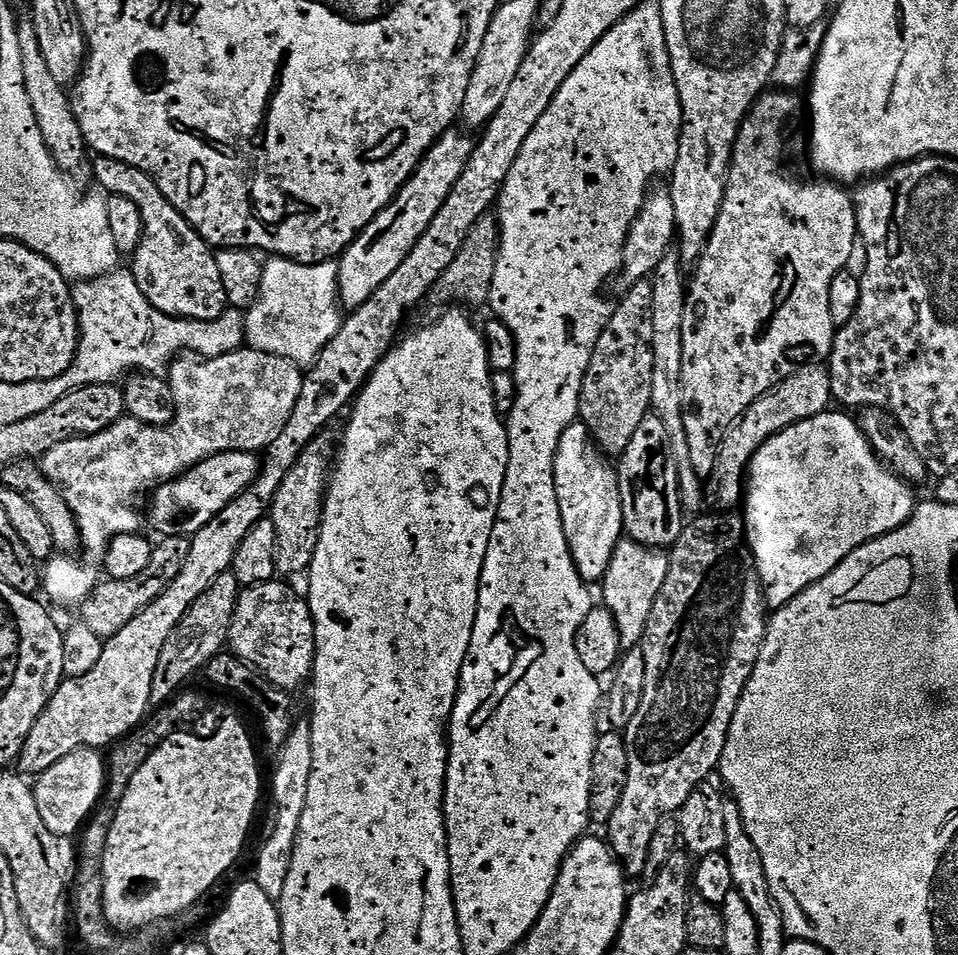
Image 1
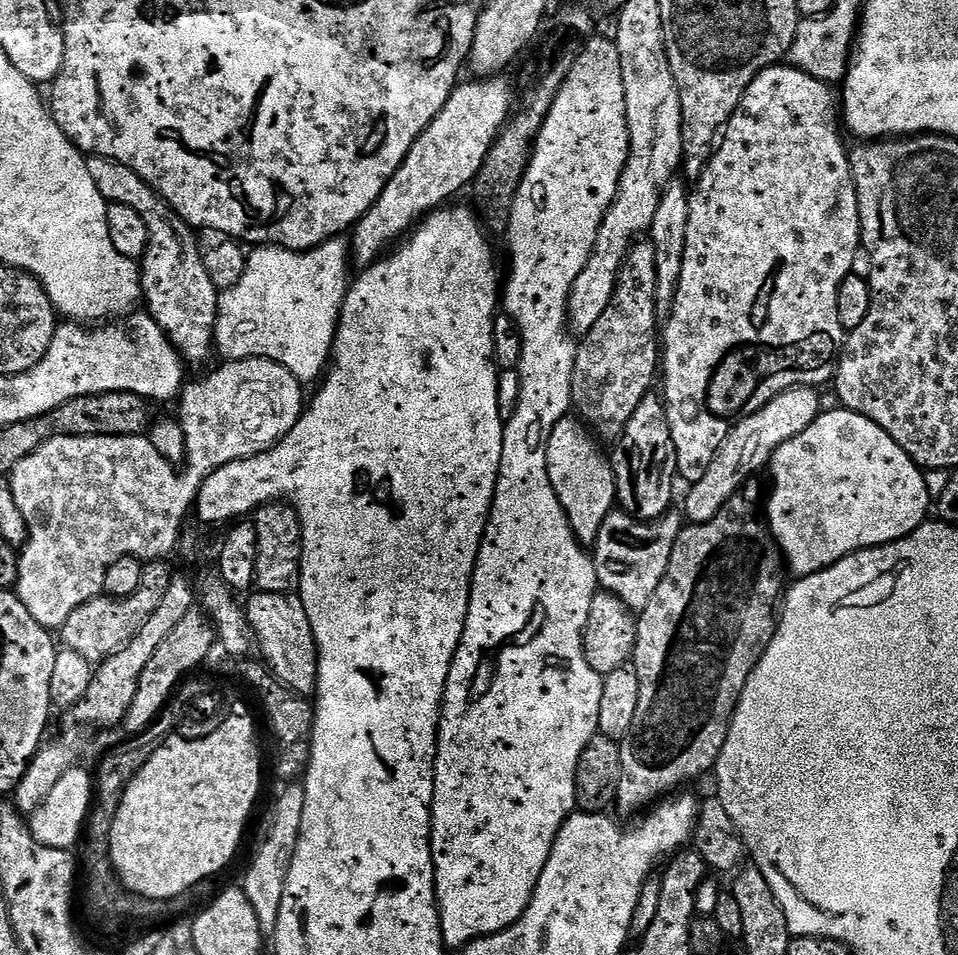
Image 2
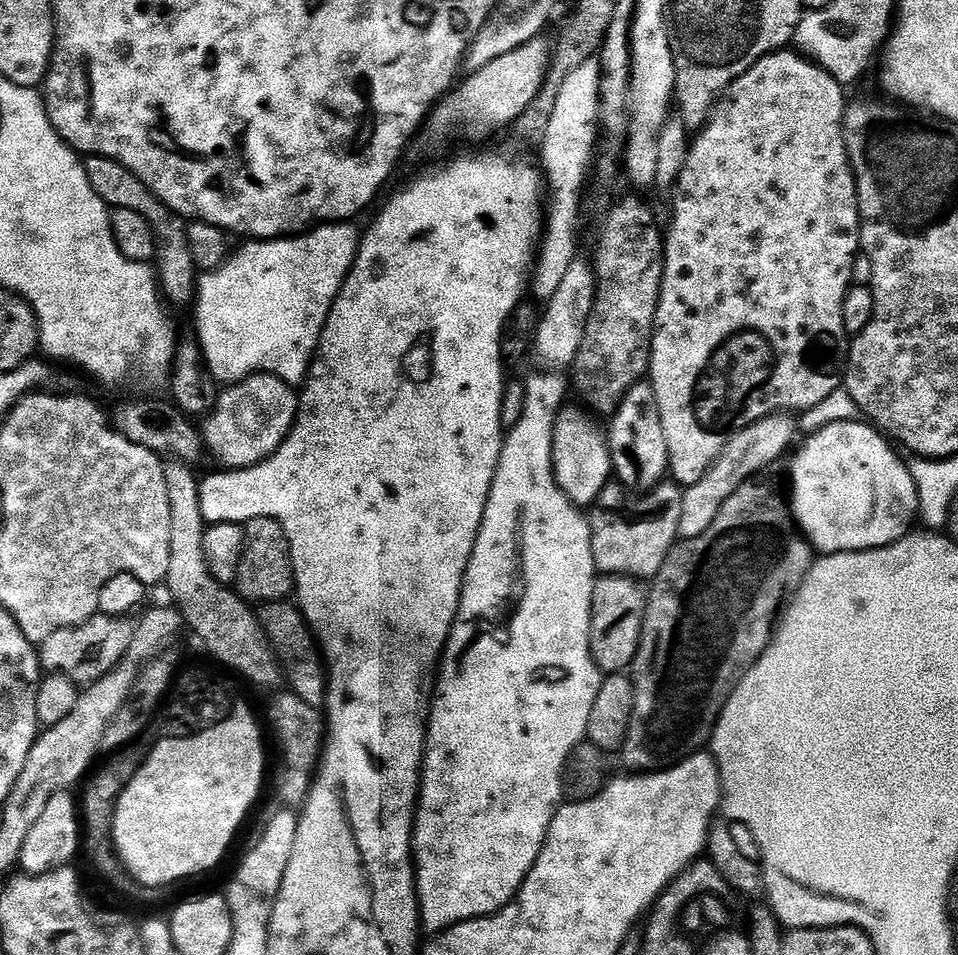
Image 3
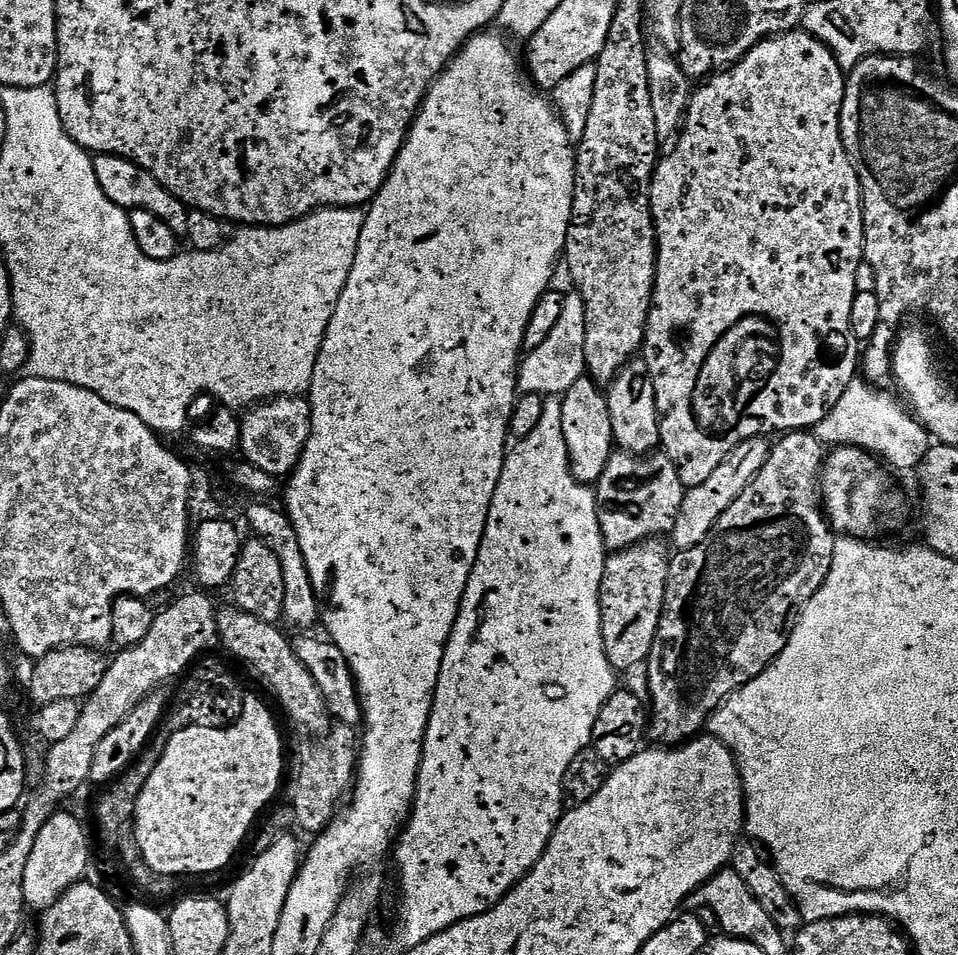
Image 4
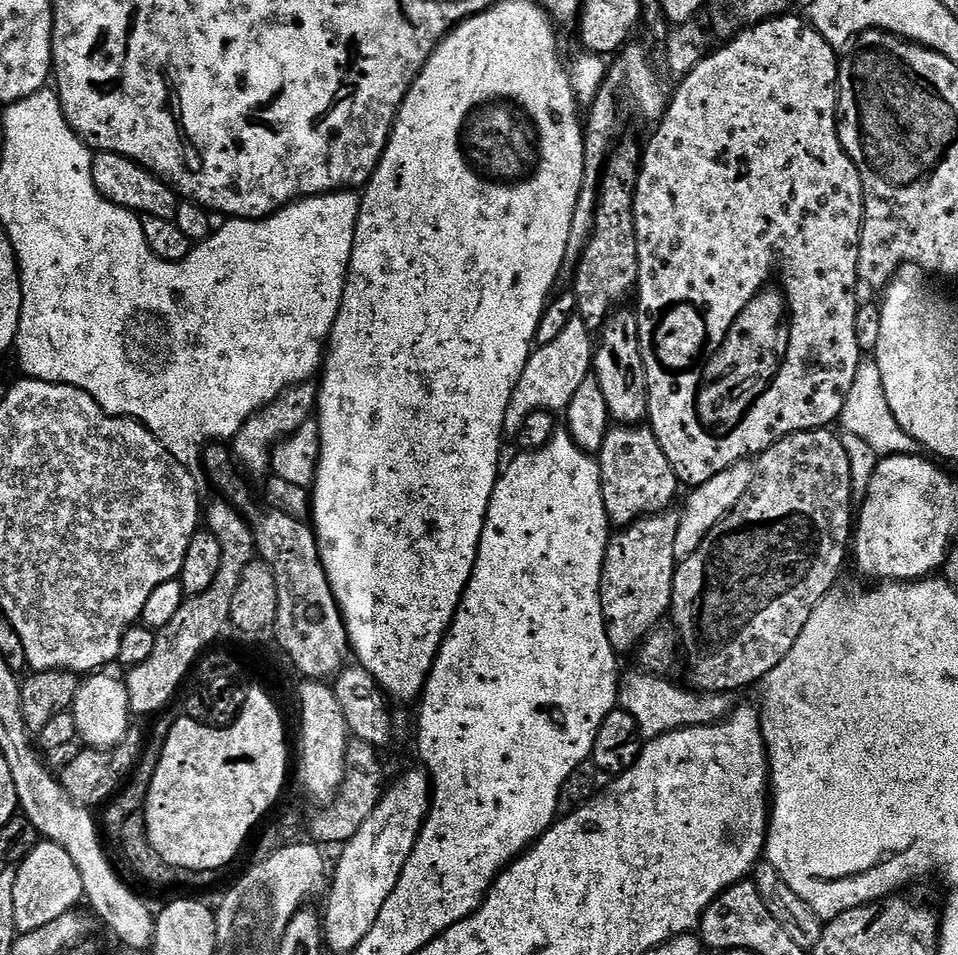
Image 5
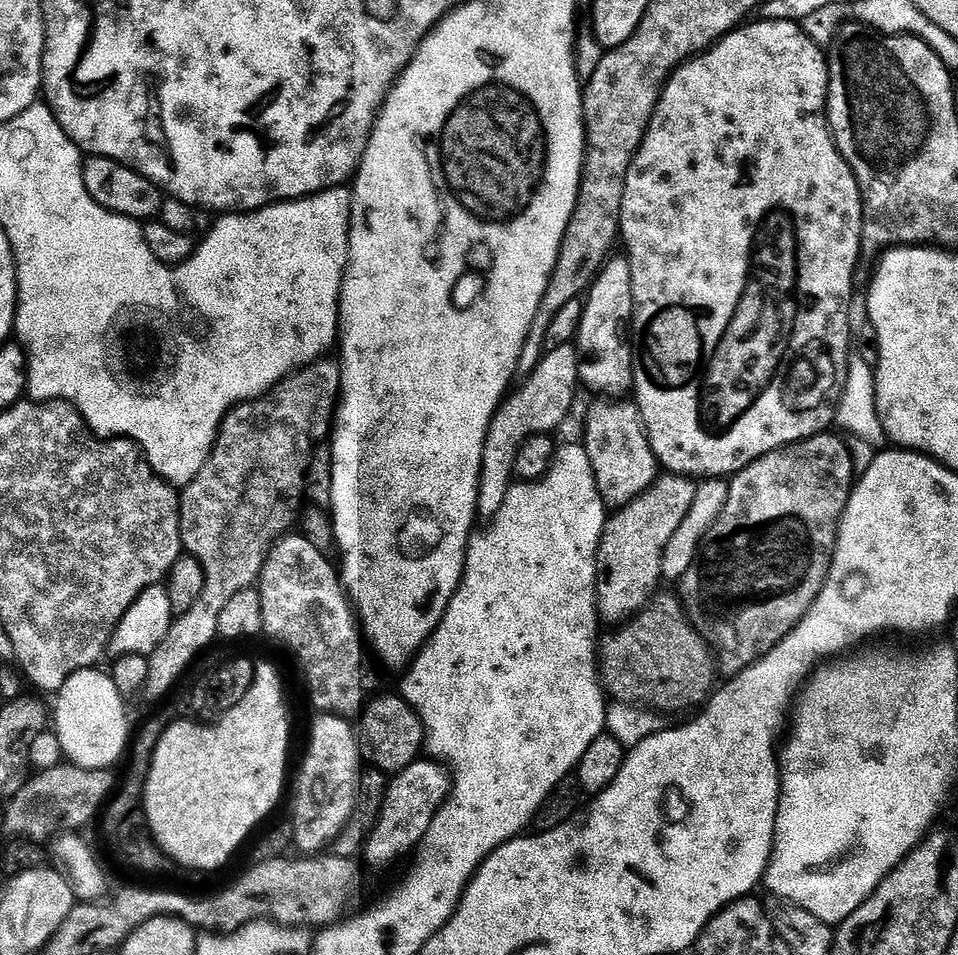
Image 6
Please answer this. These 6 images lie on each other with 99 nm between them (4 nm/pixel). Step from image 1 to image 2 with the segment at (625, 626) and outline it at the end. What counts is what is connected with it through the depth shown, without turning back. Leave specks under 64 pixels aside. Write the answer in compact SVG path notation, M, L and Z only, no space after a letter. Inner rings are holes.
M623 510L611 512L602 522L590 552L597 585L611 596L616 596L630 610L642 609L650 602L658 582L662 582L666 574L666 566L670 566L670 554L682 527L681 513L679 516L676 510L648 520L636 518Z

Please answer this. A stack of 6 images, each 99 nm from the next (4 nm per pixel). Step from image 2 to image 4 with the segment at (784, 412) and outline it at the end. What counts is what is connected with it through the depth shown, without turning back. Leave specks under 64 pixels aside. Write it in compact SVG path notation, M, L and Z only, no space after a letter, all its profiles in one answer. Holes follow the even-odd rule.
M757 438L742 442L720 464L719 468L710 474L710 478L700 483L698 487L687 489L670 533L671 545L675 549L684 551L693 548L698 542L704 541L716 524L716 519L732 505L733 500L740 496L749 481L765 464L769 451L770 444L767 439Z

